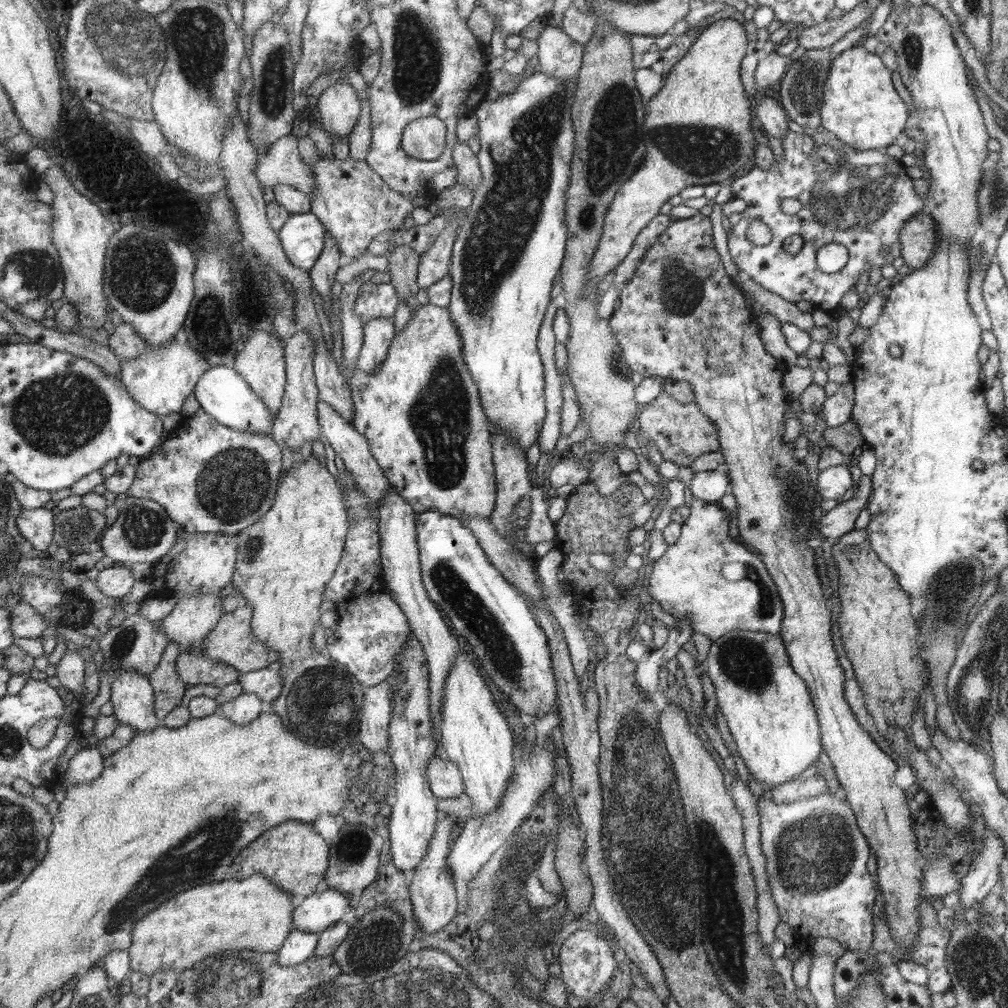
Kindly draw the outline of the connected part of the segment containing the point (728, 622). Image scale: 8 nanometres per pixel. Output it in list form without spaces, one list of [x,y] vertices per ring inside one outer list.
[[[693,499],[690,515],[681,524],[679,539],[669,545],[667,551],[657,561],[653,561],[652,574],[648,582],[648,593],[658,601],[664,612],[674,618],[689,618],[693,632],[708,636],[716,642],[721,636],[732,631],[752,630],[776,636],[780,632],[782,601],[776,582],[758,553],[730,538],[730,520],[722,508],[714,503]]]

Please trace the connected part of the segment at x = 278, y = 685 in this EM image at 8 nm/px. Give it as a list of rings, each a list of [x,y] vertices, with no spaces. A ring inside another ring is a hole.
[[[278,660],[263,666],[260,670],[241,673],[237,681],[242,685],[242,692],[255,694],[263,702],[272,702],[278,698],[283,687],[280,667]]]

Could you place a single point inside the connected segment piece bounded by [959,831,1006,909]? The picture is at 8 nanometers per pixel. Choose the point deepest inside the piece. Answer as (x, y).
(984, 875)

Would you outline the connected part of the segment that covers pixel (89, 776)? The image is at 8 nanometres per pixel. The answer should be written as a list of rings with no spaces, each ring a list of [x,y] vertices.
[[[85,746],[76,753],[68,764],[62,784],[78,785],[92,783],[105,770],[105,757],[97,747]]]

